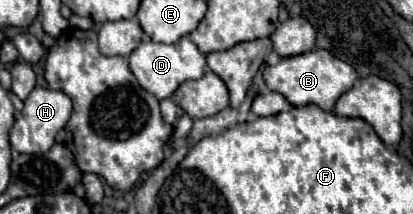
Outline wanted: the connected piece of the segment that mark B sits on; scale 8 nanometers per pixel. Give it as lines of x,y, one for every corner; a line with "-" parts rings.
312,49
304,55
294,55
294,57
288,57
288,59
280,59
278,65
266,67
264,69
264,81
272,91
284,95
290,105
300,107
300,105
314,103
314,105
322,107
324,111
332,111
338,97
342,93
346,93
348,89
352,89
352,85
356,81
356,71
352,69
352,65
336,59
328,51

